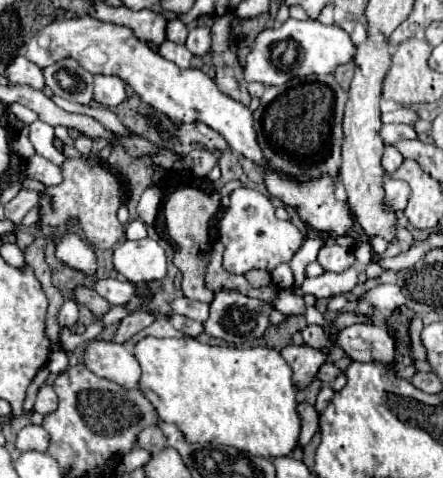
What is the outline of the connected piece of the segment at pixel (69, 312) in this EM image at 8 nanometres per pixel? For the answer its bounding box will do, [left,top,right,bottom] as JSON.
[57,299,79,327]

